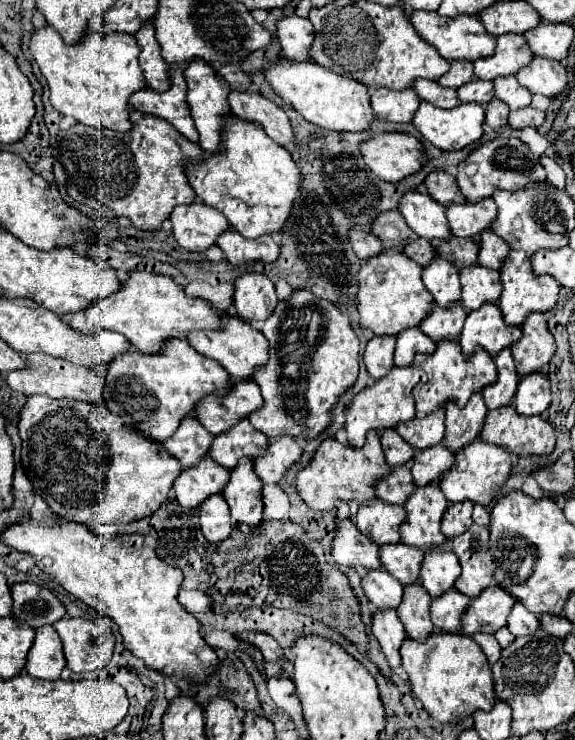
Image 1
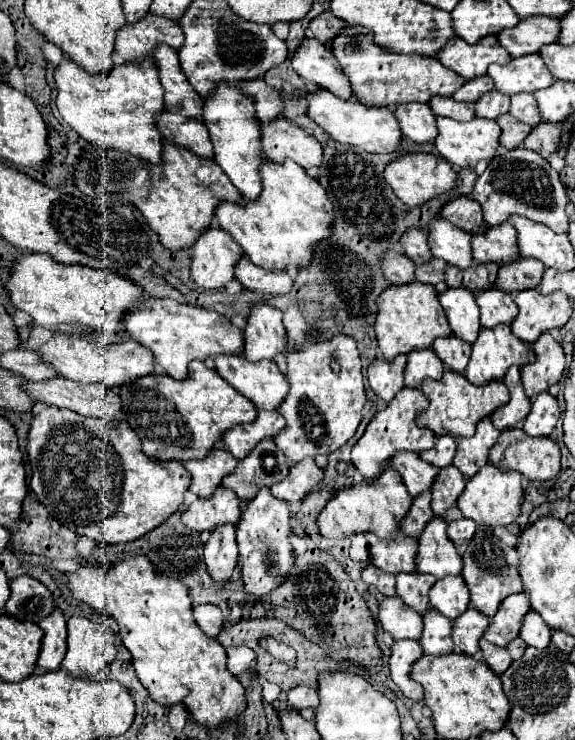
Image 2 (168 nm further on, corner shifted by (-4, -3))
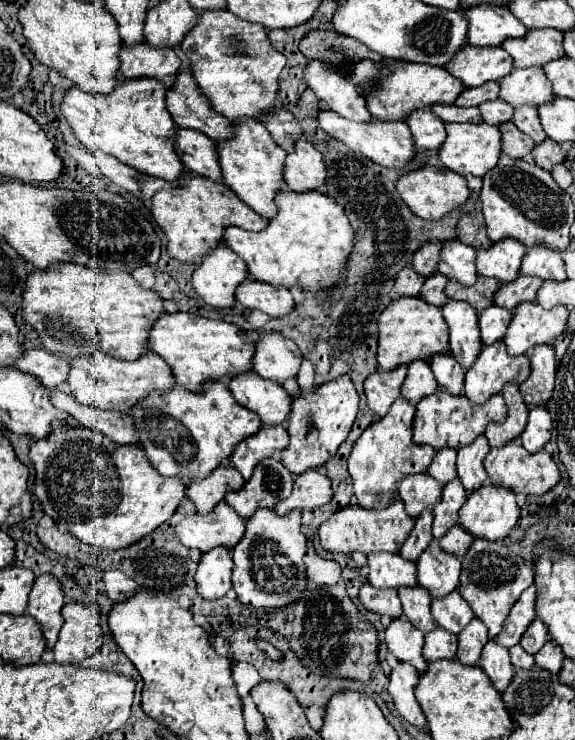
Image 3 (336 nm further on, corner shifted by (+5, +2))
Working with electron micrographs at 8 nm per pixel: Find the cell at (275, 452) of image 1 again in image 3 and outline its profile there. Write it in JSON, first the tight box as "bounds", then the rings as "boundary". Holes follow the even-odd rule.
{"bounds":[275,470,331,514],"boundary":[[[305,470],[305,474],[299,474],[293,484],[293,494],[281,502],[277,502],[275,512],[287,514],[295,508],[319,508],[331,500],[331,480],[317,470]]]}

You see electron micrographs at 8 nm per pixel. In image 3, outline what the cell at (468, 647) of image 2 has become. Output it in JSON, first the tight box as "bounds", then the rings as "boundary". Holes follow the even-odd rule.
{"bounds":[455,618,489,664],"boundary":[[[473,618],[473,622],[469,622],[469,626],[465,626],[465,630],[457,634],[457,638],[459,638],[459,646],[455,658],[461,660],[463,664],[477,664],[481,648],[489,640],[485,624],[479,618]]]}

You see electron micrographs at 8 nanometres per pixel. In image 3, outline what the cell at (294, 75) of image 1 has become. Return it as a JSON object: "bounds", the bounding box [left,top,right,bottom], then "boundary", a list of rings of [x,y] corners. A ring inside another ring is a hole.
{"bounds":[317,110,415,168],"boundary":[[[319,110],[317,122],[329,136],[333,136],[335,140],[341,140],[353,152],[361,152],[369,160],[373,160],[381,166],[387,166],[387,168],[401,168],[415,154],[413,138],[411,138],[409,126],[405,122],[381,122],[381,120],[373,118],[373,122],[359,124],[359,122],[349,122],[347,118],[341,118],[337,112],[331,112],[331,110]]]}

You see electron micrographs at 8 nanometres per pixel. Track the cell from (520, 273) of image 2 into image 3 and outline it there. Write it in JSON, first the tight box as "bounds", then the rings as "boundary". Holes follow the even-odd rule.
{"bounds":[495,274,541,310],"boundary":[[[519,274],[517,280],[513,280],[505,286],[499,286],[499,290],[495,294],[495,304],[503,306],[507,310],[513,310],[519,302],[525,302],[525,300],[533,302],[539,286],[541,286],[541,278]]]}

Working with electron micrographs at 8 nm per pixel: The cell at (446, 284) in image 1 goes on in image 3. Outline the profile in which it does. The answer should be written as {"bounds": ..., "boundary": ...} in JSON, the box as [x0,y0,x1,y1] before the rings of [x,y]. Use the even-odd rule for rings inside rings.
{"bounds":[441,300,481,370],"boundary":[[[449,300],[441,306],[443,318],[449,324],[449,346],[453,356],[467,370],[481,348],[481,336],[477,326],[477,310],[469,306],[469,302]]]}

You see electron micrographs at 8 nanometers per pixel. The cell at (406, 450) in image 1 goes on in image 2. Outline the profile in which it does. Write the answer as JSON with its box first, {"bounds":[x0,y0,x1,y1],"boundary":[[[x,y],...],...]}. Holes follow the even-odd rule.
{"bounds":[390,451,438,499],"boundary":[[[402,451],[402,455],[394,455],[390,465],[400,473],[412,499],[422,495],[424,491],[430,491],[432,483],[436,481],[436,475],[438,475],[436,467],[430,467],[418,455],[410,455],[406,451]]]}

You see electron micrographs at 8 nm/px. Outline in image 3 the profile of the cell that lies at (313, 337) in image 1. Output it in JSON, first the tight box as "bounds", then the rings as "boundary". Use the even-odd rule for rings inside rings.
{"bounds":[281,374,359,474],"boundary":[[[341,374],[337,380],[313,386],[309,390],[299,388],[299,394],[293,396],[289,422],[285,422],[289,432],[289,446],[281,452],[281,462],[293,474],[301,474],[307,468],[317,468],[319,464],[325,464],[345,442],[357,410],[359,394],[347,374]]]}

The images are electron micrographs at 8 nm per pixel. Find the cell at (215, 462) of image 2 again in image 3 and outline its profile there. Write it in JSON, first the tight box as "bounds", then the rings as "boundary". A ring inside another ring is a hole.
{"bounds":[187,466,243,514],"boundary":[[[217,466],[209,478],[191,480],[187,496],[195,502],[199,514],[211,512],[211,508],[223,500],[227,490],[239,490],[243,486],[241,474],[233,466]]]}

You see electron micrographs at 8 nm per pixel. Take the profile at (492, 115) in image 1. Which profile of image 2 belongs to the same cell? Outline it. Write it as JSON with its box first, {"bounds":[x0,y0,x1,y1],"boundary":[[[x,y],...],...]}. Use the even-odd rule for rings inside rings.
{"bounds":[498,113,530,149],"boundary":[[[510,113],[502,115],[498,119],[498,125],[502,129],[502,137],[500,137],[500,145],[506,149],[514,149],[520,147],[522,141],[526,139],[526,135],[530,133],[530,127],[526,127],[524,123],[518,123],[518,119],[514,119]]]}

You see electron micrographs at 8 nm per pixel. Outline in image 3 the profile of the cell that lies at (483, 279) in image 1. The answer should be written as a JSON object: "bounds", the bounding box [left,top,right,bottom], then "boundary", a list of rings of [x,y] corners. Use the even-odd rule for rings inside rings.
{"bounds":[479,304,511,344],"boundary":[[[491,304],[489,308],[479,312],[479,328],[481,328],[481,338],[485,344],[493,344],[495,340],[501,340],[505,336],[505,330],[511,322],[511,312]]]}

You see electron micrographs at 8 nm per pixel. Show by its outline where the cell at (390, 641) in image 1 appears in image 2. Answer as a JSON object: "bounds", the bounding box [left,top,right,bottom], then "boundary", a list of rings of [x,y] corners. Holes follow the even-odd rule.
{"bounds":[390,641,424,701],"boundary":[[[396,641],[392,647],[392,655],[390,655],[390,677],[400,687],[404,697],[408,697],[412,701],[422,701],[422,697],[424,697],[422,685],[412,681],[412,677],[410,677],[410,669],[412,669],[414,661],[418,661],[422,657],[422,653],[424,651],[422,651],[420,643],[410,643],[410,641],[398,643]]]}

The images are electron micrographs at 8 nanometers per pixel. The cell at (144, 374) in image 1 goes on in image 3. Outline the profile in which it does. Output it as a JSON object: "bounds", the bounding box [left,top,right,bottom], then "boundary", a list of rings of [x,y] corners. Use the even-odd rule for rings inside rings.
{"bounds":[131,380,261,480],"boundary":[[[221,380],[203,382],[201,392],[173,388],[173,390],[165,390],[165,394],[149,394],[149,398],[143,398],[141,402],[137,402],[137,406],[133,406],[131,416],[137,436],[141,438],[141,448],[149,458],[151,466],[163,476],[179,476],[181,480],[205,478],[219,464],[227,464],[233,446],[261,428],[261,418],[251,410],[247,410],[245,406],[241,406]]]}

